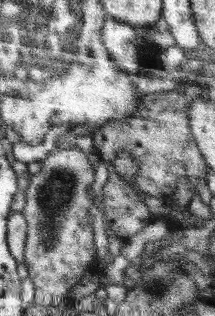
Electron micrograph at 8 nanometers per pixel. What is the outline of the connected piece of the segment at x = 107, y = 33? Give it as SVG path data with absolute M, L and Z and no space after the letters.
M108 17L102 32L106 49L114 63L118 64L120 70L137 75L141 64L134 43L138 30L128 23Z

